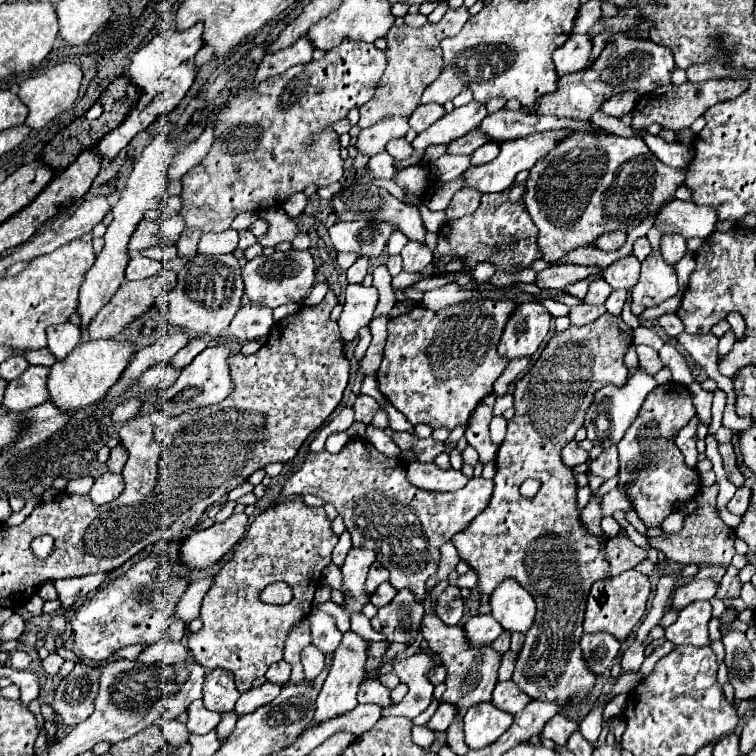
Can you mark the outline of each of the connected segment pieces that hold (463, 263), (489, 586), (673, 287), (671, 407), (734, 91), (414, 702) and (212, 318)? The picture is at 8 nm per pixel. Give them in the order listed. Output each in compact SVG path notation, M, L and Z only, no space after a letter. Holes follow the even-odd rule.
M524 184L510 186L498 194L484 194L480 200L480 206L474 214L446 222L440 236L438 236L438 248L434 250L432 264L424 270L424 274L448 274L448 272L472 272L474 266L482 260L492 262L502 272L512 272L514 266L526 268L532 260L540 258L536 236L538 230L532 224L524 204L522 204ZM512 234L516 234L518 246L508 246L512 242L506 242ZM496 246L504 246L502 252L496 252Z
M604 314L596 322L586 326L570 326L566 332L552 336L552 340L542 350L540 358L534 362L528 374L524 374L514 388L514 408L516 416L508 422L508 432L498 448L496 456L496 476L494 476L494 494L490 498L488 508L478 514L474 522L464 532L458 532L452 542L460 552L460 558L466 560L480 576L478 592L490 594L498 582L512 576L526 588L538 606L536 620L526 632L526 642L518 654L516 670L512 680L518 684L522 692L526 692L532 700L550 700L554 704L562 704L564 710L580 706L592 692L596 684L596 676L586 668L580 636L582 618L586 608L586 598L596 580L608 576L608 562L604 556L604 542L592 536L580 524L580 512L576 510L576 480L572 470L562 464L560 452L562 448L574 440L576 430L582 426L584 412L592 402L592 394L604 384L622 386L626 382L628 368L622 360L624 352L632 344L632 328L624 324L620 316ZM526 478L538 478L542 482L540 492L526 500L520 496L518 488Z
M652 252L642 262L642 274L638 284L632 288L630 296L634 304L640 304L644 308L652 308L662 304L664 300L678 294L678 282L676 272L672 266L668 266L662 260L660 252Z
M676 382L656 386L646 396L638 418L618 444L618 490L628 496L632 508L648 528L658 528L664 518L674 512L674 508L700 494L702 484L698 470L686 466L680 448L674 444L674 436L688 424L694 414L696 408L686 386Z
M708 80L708 82L700 82L700 84L686 82L680 86L668 84L668 86L656 88L654 92L650 92L650 96L640 96L638 104L630 112L632 128L646 130L650 124L660 124L662 128L668 128L674 132L690 128L692 122L698 116L702 116L712 104L722 102L722 100L732 100L734 96L742 94L742 90L746 90L746 84L748 82L744 82L744 80Z
M416 652L396 662L394 672L398 674L400 682L408 686L408 692L400 704L382 710L382 717L403 716L414 720L418 714L422 714L428 708L434 692L428 674L438 666L436 660L438 660L436 656L430 656L426 652Z
M198 254L178 272L178 284L168 292L170 310L168 324L178 326L182 330L194 330L198 334L218 336L228 328L234 314L240 310L244 294L244 284L240 278L240 266L234 254L220 256L202 256Z

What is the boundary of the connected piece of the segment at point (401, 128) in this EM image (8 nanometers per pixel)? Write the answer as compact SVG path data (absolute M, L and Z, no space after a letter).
M394 116L394 118L386 118L386 120L380 120L378 124L366 128L360 132L358 136L358 152L364 154L364 156L374 156L378 152L384 152L386 150L386 144L390 140L396 140L396 138L402 138L406 132L408 132L408 118L400 118L400 116Z

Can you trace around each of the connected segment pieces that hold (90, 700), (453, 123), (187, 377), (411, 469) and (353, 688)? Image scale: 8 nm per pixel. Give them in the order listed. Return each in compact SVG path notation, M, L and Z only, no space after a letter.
M76 664L74 670L60 680L52 708L66 726L76 726L94 712L94 698L98 694L98 668Z
M474 100L462 108L454 108L450 114L444 114L440 120L434 122L434 126L426 128L424 132L420 132L414 138L412 162L416 164L418 156L422 156L424 150L432 144L450 144L450 142L466 136L482 122L484 116L486 116L484 104L474 102Z
M218 344L218 346L210 346L210 348L202 350L180 372L174 386L166 388L166 392L162 390L162 396L160 396L162 406L160 408L170 416L178 416L178 414L188 412L192 408L202 408L202 406L212 406L212 404L222 402L232 392L230 370L228 370L228 354L230 354L230 348L226 344Z
M406 462L404 468L410 484L428 492L454 492L468 482L468 478L462 472L440 470L436 464Z
M352 630L342 636L342 642L340 642L340 646L334 652L328 678L324 680L324 686L322 686L318 698L316 698L314 720L308 726L324 722L328 718L334 718L338 714L344 714L344 712L352 710L358 704L356 694L358 694L358 688L360 688L360 684L364 682L364 676L366 676L366 668L364 666L366 666L366 658L368 658L368 648L370 648L370 642L364 640L362 636L358 636Z

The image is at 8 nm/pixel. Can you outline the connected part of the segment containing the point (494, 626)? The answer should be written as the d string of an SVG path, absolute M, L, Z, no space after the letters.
M484 614L484 616L472 616L464 622L464 636L466 636L466 644L474 646L474 648L480 648L480 646L488 646L492 644L502 632L504 628L490 616L490 614Z

